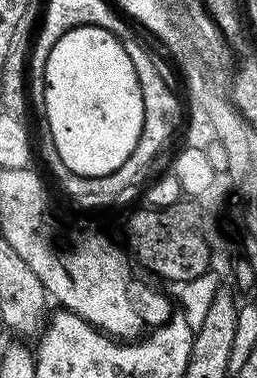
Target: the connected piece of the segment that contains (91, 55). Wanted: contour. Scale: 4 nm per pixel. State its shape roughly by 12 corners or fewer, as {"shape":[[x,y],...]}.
{"shape":[[74,28],[46,49],[54,155],[113,174],[143,129],[123,41]]}

